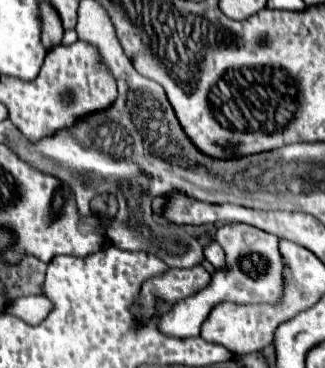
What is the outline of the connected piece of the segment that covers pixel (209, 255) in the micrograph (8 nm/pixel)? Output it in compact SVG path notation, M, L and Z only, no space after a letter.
M210 242L208 246L204 246L204 258L206 258L214 268L222 268L222 266L224 266L224 250L222 250L216 242Z

